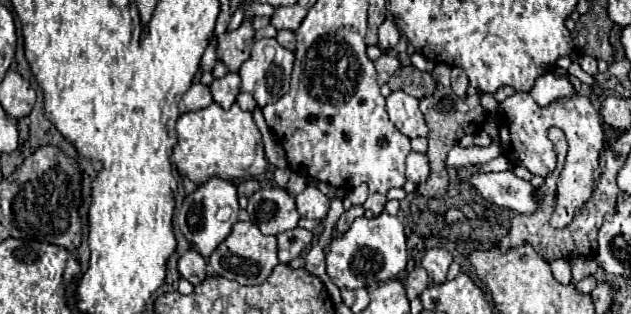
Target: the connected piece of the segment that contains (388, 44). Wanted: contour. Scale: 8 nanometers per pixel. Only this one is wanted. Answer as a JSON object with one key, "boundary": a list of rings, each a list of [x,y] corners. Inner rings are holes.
{"boundary":[[[390,17],[378,27],[378,39],[380,39],[378,47],[382,51],[388,51],[388,49],[392,49],[398,43],[400,33],[398,33],[398,29],[396,29],[396,25],[394,25],[394,21]]]}

